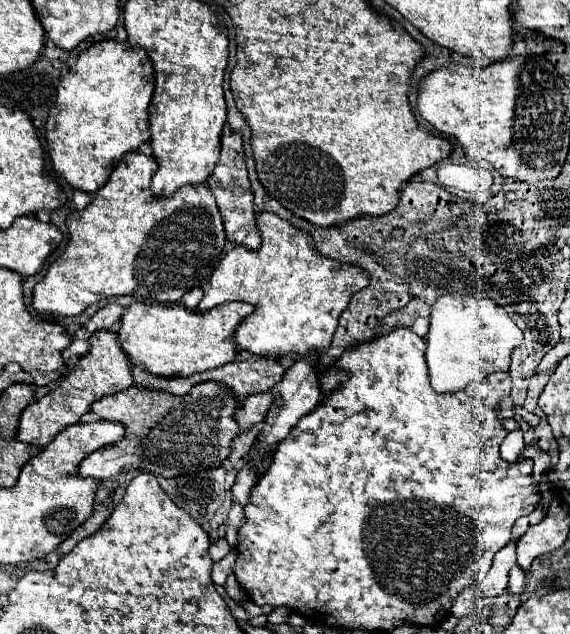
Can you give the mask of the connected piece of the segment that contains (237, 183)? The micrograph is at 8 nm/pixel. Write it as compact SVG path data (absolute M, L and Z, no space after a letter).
M228 134L222 136L222 150L220 150L220 160L214 168L214 174L208 178L208 188L212 190L218 210L224 220L224 230L226 230L226 240L238 246L246 246L250 250L260 248L260 234L254 222L254 204L252 204L252 190L250 190L250 180L244 164L244 148L242 148L242 138L238 134Z

